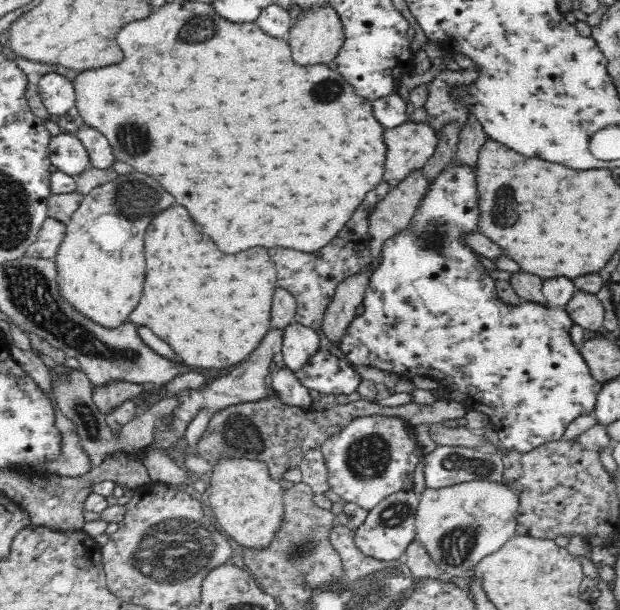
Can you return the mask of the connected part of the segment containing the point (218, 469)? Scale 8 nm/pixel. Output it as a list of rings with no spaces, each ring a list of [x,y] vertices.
[[[227,457],[213,464],[213,470],[205,477],[212,517],[222,531],[244,548],[267,548],[273,540],[283,518],[283,482],[271,477],[272,470],[266,463],[252,459]]]

